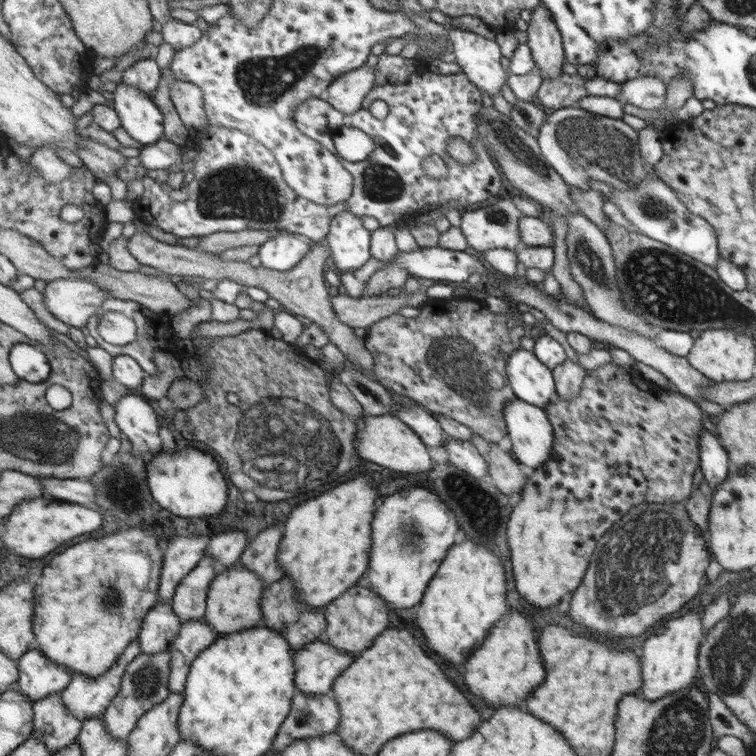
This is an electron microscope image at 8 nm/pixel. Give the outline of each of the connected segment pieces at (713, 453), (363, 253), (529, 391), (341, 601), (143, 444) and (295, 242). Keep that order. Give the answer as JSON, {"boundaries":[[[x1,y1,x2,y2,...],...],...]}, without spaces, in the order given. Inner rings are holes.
{"boundaries":[[[706,429,704,430,701,444,703,464,700,465,700,468,702,468,708,484,713,489,718,488,730,472,728,451,724,450,722,444,718,442,718,438]],[[342,211,335,216,330,226,330,231,325,236,328,248,332,254,332,260,340,271,358,271,370,260,371,242,370,232,362,226,361,217,351,212]],[[520,348,510,353,510,356,506,366,506,384,512,388,515,398,540,408,544,408,548,403,553,402,554,397,558,396,554,370,548,368,533,351]],[[363,584,356,585,338,599,327,604,324,612,327,627,320,637,321,640,347,653,366,650,388,626,388,610,386,610,384,599]],[[130,392,123,397,121,396,115,410,117,411,119,428,129,437,131,442,134,443,136,454,146,454,146,456,148,456,148,454,152,452,152,454,156,456,166,450,166,448,164,448,164,442,162,442,162,438,160,438,160,416,156,414,154,406,148,403,147,396]],[[288,231,279,232,261,244,257,254,262,266,277,271,294,268,309,251,308,244,298,235]]]}

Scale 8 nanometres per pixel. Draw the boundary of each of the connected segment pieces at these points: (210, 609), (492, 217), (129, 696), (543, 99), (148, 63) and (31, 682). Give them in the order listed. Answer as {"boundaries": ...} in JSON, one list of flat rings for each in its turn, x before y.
{"boundaries":[[[240,563,218,572,210,583,207,592,207,607,203,620,206,621,216,636,234,634,256,627,262,623,263,610,260,610,262,596,262,580,250,570,246,570]],[[500,199,495,204,462,213,459,228,467,237,467,243,479,252,492,248,507,248,518,252,523,247,520,237,520,217,524,215,512,199]],[[172,646,161,653,142,653,130,663,126,676,124,676,123,689,104,715,111,735,114,735,117,739,129,740,131,734,139,726,139,720,158,707,159,704,162,704,173,693,171,689,172,671]],[[566,73,556,80,543,80,536,94,536,104,554,110,576,106,580,99,590,96,586,91,586,82,588,80,579,75,569,76]],[[155,57,142,59,123,74,123,83,144,90,155,98,158,88,162,88,163,70]],[[37,647,28,651,19,660,21,679,20,690,33,701,48,698,51,694,64,692,73,681,70,669,52,660,42,649]]]}

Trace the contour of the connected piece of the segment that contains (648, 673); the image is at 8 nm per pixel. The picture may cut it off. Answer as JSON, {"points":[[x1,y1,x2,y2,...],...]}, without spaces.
{"points":[[703,609,690,610,687,614,684,614,678,618,668,620,662,628,664,632,660,634,652,634,642,650,641,660,643,663,642,675,644,692,642,696,646,700,662,699,670,693,676,691,682,691,684,686,692,684,696,674,698,674,698,644,700,644,700,638,702,638,703,624,700,616,700,612,706,613]]}

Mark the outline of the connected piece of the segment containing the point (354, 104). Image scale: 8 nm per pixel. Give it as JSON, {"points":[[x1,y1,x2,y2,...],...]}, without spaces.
{"points":[[364,65,354,71,341,75,327,89,323,100,336,110,346,114,356,112,366,95,375,88,376,67]]}

